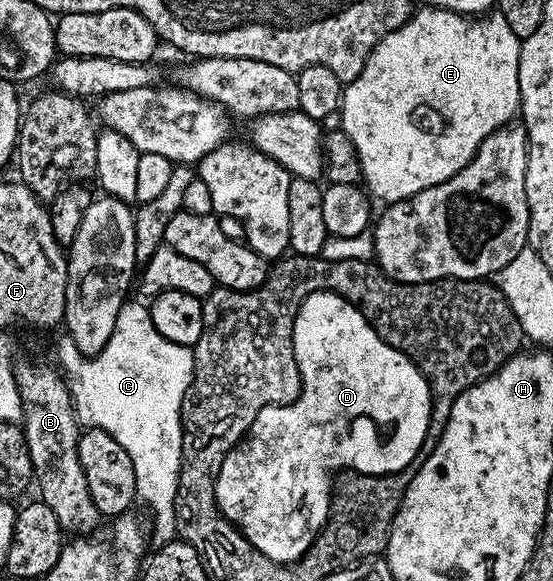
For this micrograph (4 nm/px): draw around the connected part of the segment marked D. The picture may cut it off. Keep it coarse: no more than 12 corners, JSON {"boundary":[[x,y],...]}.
{"boundary":[[342,296],[294,320],[300,395],[222,460],[216,503],[300,561],[334,475],[425,449],[420,370]]}

